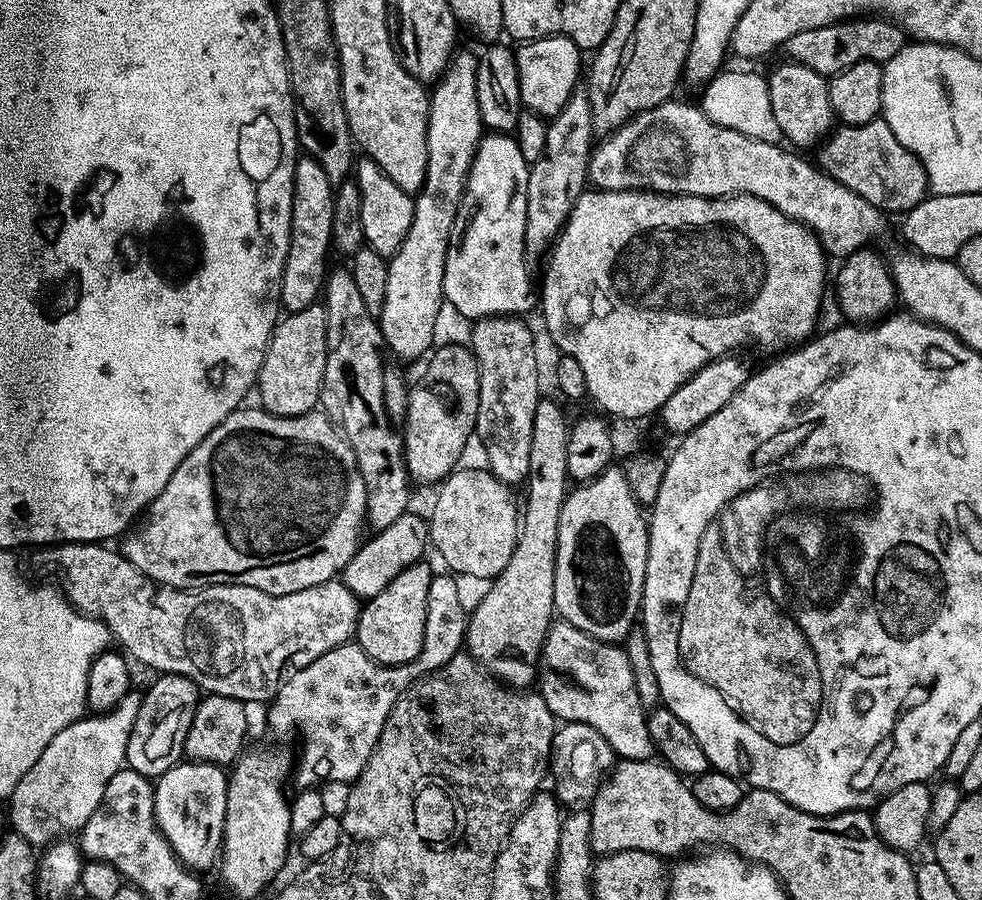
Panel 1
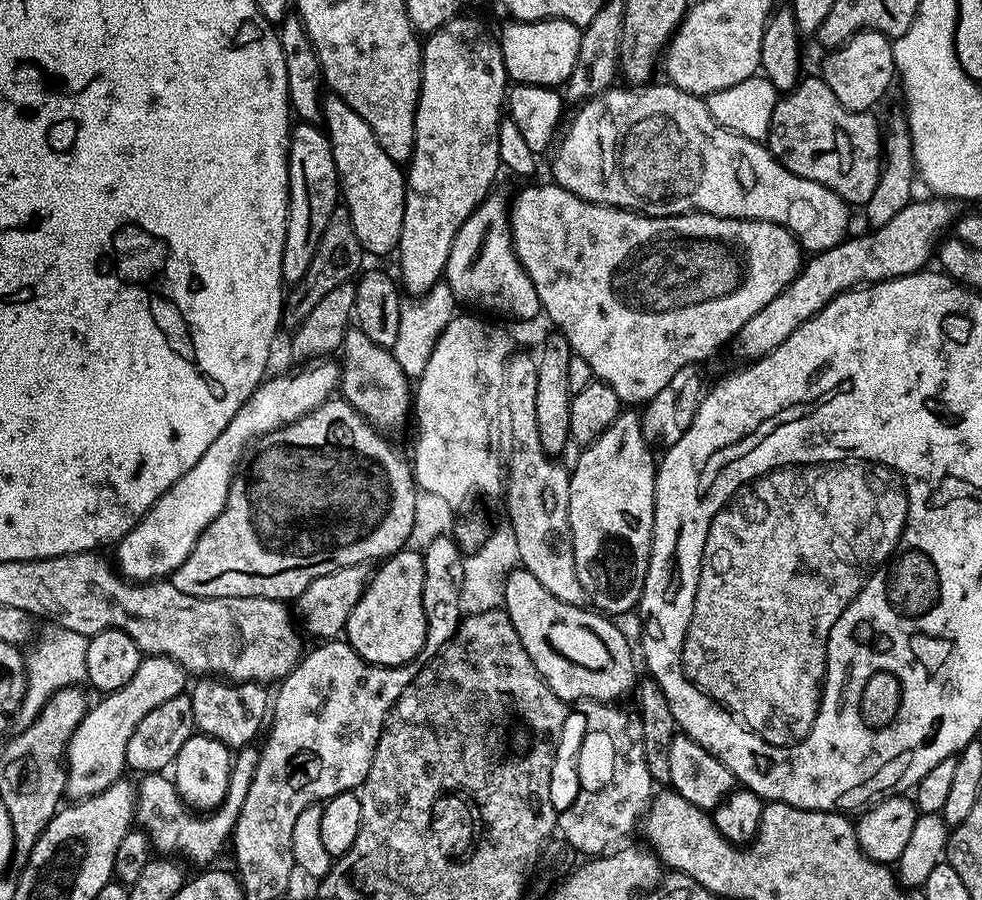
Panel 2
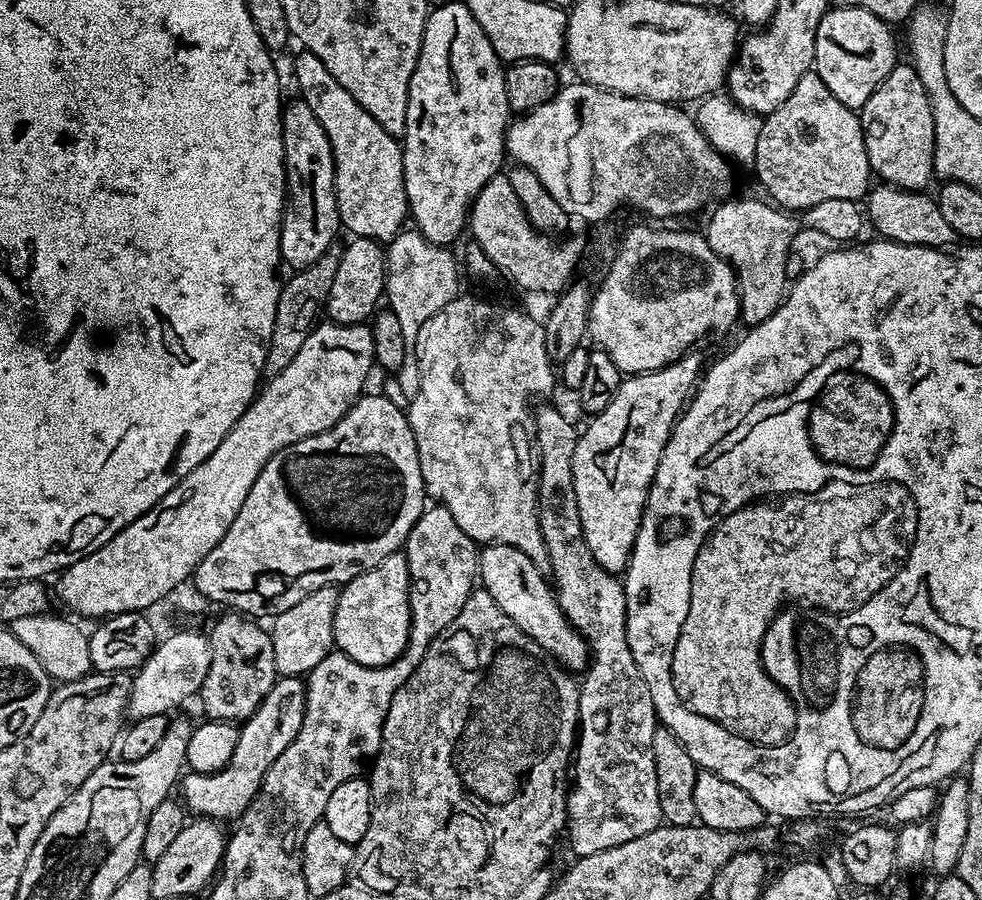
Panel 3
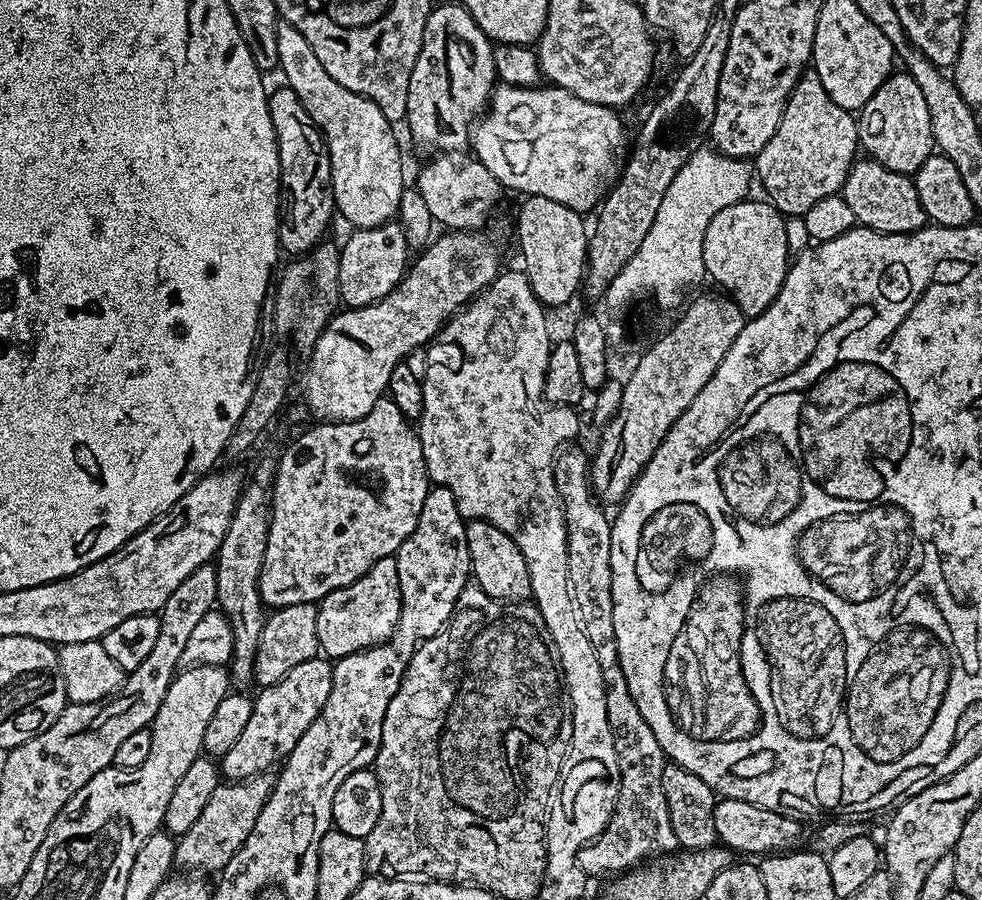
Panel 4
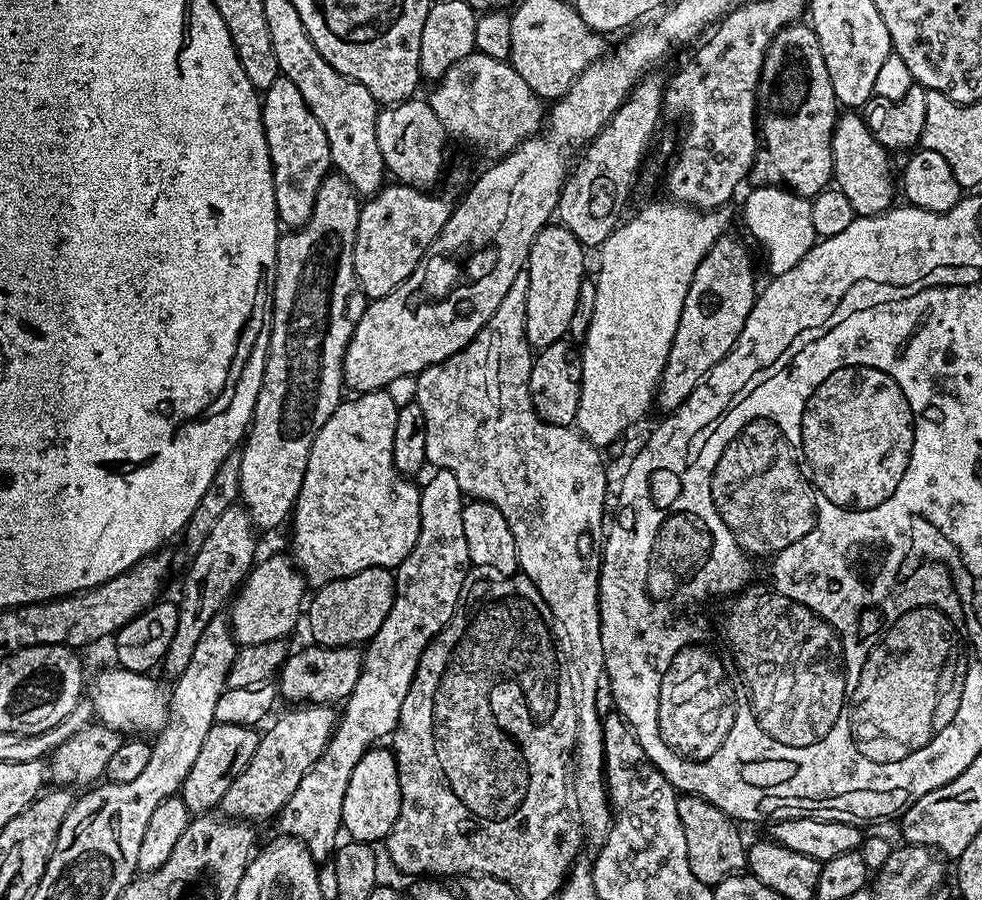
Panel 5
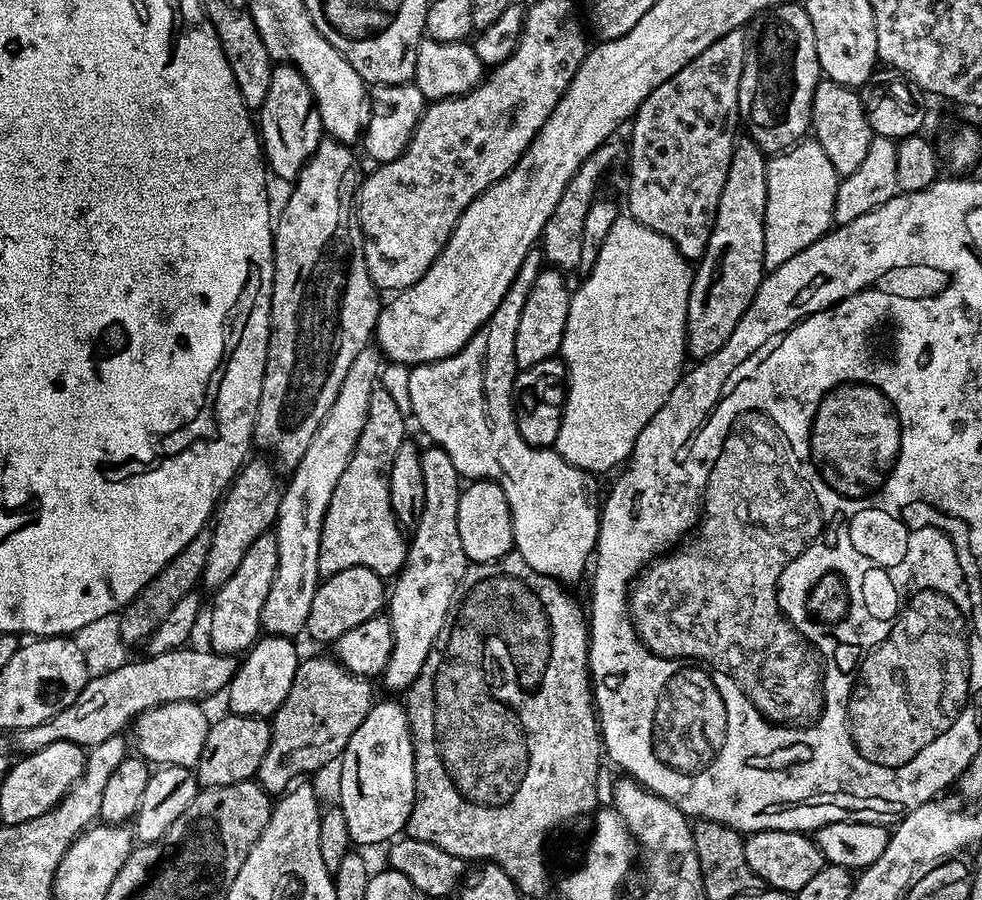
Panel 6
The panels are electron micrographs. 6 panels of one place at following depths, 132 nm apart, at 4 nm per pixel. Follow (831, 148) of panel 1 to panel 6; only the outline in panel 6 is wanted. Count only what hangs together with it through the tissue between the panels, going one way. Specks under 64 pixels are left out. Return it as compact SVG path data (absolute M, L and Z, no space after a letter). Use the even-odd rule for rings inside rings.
M773 3L771 8L765 8L751 21L750 29L752 28L752 37L749 35L746 40L746 51L744 53L744 69L742 70L742 82L738 86L738 109L739 115L748 123L747 135L751 140L760 147L761 152L765 154L779 154L803 141L809 135L812 127L812 99L814 98L814 90L820 84L822 73L820 63L818 62L818 50L814 42L814 26L810 26L810 18L808 12L804 9L803 3L797 4L780 4Z

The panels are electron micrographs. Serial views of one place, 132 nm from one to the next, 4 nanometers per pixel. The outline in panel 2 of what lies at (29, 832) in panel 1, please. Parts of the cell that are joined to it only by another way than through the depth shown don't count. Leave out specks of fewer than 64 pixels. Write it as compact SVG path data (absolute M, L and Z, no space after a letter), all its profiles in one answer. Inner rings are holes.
M145 655L138 670L134 670L134 678L130 678L126 686L107 693L97 705L95 703L89 709L83 722L75 728L66 753L65 795L71 801L84 800L104 792L125 775L126 746L130 742L130 734L134 734L138 722L142 722L142 718L146 718L154 706L162 706L162 702L185 691L184 679L184 667L178 662L168 656Z

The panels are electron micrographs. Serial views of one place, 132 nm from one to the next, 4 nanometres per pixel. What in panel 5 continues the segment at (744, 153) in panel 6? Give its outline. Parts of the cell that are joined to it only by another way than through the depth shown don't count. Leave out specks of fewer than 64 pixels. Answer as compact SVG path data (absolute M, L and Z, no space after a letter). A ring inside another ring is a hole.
M733 234L719 236L710 246L706 258L698 262L698 270L694 270L694 278L690 282L690 290L686 290L686 302L682 306L682 314L678 322L678 330L674 334L674 342L670 346L670 354L666 358L666 366L660 375L660 384L656 387L655 407L665 408L671 414L706 378L706 374L736 344L742 334L742 326L746 326L746 318L750 318L750 310L756 305L758 284L756 288L756 272L752 269L752 256L748 248Z

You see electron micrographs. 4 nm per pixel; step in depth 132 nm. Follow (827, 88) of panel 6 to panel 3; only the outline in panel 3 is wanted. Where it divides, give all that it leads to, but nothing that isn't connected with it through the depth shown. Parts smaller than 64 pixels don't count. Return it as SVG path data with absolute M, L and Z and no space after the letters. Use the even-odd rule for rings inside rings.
M880 182L869 191L864 204L867 221L874 226L879 237L904 245L921 245L923 248L945 249L957 241L954 230L946 223L935 197L926 192L908 192L893 184Z

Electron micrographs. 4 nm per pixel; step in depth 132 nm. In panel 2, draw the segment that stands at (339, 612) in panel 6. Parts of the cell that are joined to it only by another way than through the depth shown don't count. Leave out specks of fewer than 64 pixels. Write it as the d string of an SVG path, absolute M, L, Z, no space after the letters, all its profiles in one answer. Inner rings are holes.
M405 546L377 568L380 569L371 573L362 598L358 598L358 606L350 610L346 643L367 661L388 660L388 664L396 664L396 660L408 660L416 648L422 648L426 638L426 610L422 598L426 566L419 551Z

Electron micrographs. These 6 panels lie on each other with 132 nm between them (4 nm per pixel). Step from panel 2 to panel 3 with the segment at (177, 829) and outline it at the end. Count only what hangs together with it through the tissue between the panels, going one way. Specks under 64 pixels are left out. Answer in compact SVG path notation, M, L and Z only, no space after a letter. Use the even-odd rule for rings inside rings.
M280 676L276 684L262 698L262 706L254 710L249 720L239 725L238 746L230 754L230 762L217 772L185 771L178 781L178 796L193 817L217 822L235 822L254 802L266 778L266 770L274 766L278 754L298 738L302 718L306 714L306 684L299 676Z

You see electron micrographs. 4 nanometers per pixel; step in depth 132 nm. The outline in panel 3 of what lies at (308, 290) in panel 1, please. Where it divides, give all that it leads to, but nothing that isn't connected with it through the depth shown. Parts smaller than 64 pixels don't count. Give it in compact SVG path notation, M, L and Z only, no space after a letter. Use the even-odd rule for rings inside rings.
M295 98L283 105L280 121L282 122L282 146L284 147L284 175L286 177L286 207L284 209L284 218L280 222L280 259L285 265L289 264L289 269L299 270L310 266L314 262L318 262L318 258L322 258L322 254L326 254L326 250L330 245L337 243L336 231L341 231L340 211L336 205L336 163L332 157L332 147L330 146L330 138L326 138L326 130L322 130L322 122L318 122L318 118L314 118L314 110L310 110L310 106L306 106L303 98Z

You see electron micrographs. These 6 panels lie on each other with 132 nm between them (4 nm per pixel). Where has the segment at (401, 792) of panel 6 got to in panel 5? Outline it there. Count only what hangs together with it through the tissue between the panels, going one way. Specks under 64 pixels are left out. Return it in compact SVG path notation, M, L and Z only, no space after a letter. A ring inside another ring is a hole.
M373 746L354 766L354 774L350 774L350 786L346 786L346 798L342 802L342 828L349 832L351 839L356 842L383 841L394 826L400 813L400 787L398 786L398 766L396 757L384 746Z

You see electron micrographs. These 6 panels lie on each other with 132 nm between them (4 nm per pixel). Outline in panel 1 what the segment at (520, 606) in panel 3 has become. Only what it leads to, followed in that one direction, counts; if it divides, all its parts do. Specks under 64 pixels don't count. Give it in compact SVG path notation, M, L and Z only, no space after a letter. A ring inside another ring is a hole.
M556 622L549 628L544 639L542 667L538 672L538 691L550 706L557 721L573 720L576 724L585 724L586 727L593 728L600 735L597 737L603 743L609 744L617 757L639 757L640 747L652 743L646 709L634 686L634 670L630 670L627 651L615 643L596 640L590 634L578 630L578 626Z

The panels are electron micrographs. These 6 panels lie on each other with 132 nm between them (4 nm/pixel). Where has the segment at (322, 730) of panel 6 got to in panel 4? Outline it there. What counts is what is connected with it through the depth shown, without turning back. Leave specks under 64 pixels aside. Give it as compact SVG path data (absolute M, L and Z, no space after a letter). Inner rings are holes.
M268 774L251 776L248 780L221 782L210 802L206 802L206 810L202 810L198 822L177 839L176 864L196 874L219 873L226 862L238 854L242 842L250 838L250 830L254 830L254 822L258 822L258 814L262 814L262 806L266 806L273 785L273 777Z

